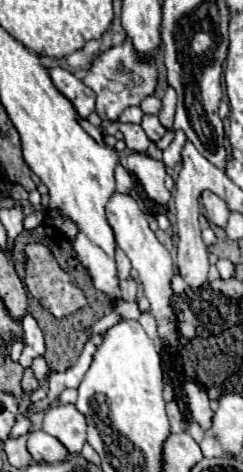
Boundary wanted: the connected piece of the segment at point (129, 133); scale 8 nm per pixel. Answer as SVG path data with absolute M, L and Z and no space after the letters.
M120 123L118 130L123 133L126 147L131 151L145 153L149 149L151 141L139 124Z

